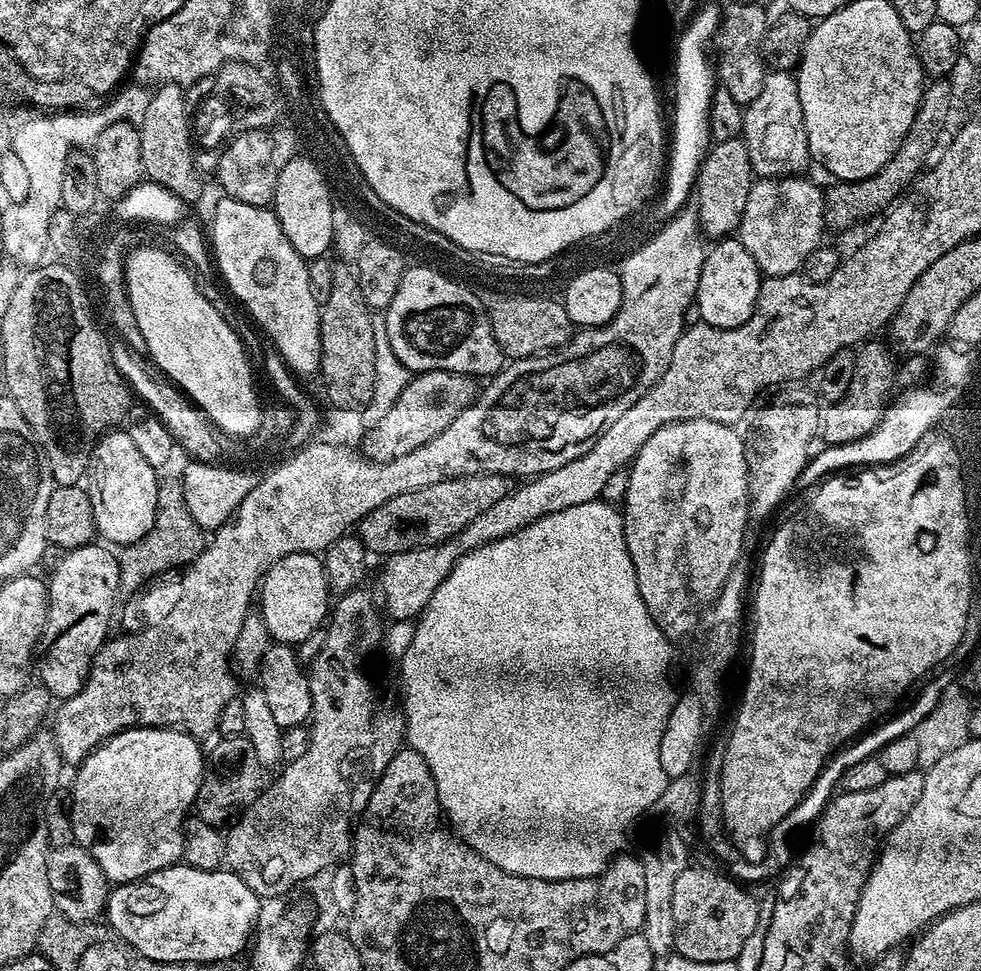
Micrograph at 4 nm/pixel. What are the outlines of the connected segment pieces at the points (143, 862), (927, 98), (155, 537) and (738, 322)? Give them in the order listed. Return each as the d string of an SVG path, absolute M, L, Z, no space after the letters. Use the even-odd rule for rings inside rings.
M127 728L125 732L119 732L116 736L111 736L105 744L95 748L83 764L75 769L76 785L72 788L72 808L70 815L72 817L72 839L80 844L102 866L102 874L113 884L128 884L131 880L141 880L143 876L154 874L163 868L171 868L177 863L184 854L184 834L183 827L186 823L186 817L193 811L196 803L196 795L200 792L200 779L204 776L205 753L200 753L197 737L189 736L183 730L175 728Z
M944 78L931 81L920 99L920 108L916 112L914 122L902 140L898 150L887 160L886 166L864 180L843 181L834 184L825 193L825 219L829 225L846 228L860 220L864 220L880 210L887 209L913 185L919 174L927 165L927 158L943 132L952 104L953 85Z
M179 479L163 481L158 490L158 506L156 507L154 526L144 535L143 540L127 545L119 553L119 595L124 598L132 597L149 582L171 573L168 572L171 568L180 568L183 564L184 567L191 565L193 560L199 558L205 547L205 533L198 526L198 522L194 522L190 510L186 510L181 481Z
M724 238L707 249L702 266L700 281L696 287L696 298L694 304L700 308L699 319L705 324L715 328L737 328L745 324L754 314L756 309L756 299L760 293L762 283L762 273L760 267L750 258L750 250L742 246L739 239Z

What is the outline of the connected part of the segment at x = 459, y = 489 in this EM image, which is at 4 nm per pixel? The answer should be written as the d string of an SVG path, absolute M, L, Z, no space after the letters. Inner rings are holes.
M494 474L455 476L453 480L443 480L434 482L434 486L419 488L406 494L398 494L390 498L382 506L378 506L370 514L366 514L358 525L358 535L360 541L368 547L369 553L384 552L391 554L394 552L409 552L415 548L429 548L432 544L442 544L446 540L451 540L458 535L461 530L469 525L474 518L488 510L495 502L499 502L512 492L514 487L513 479L509 476Z

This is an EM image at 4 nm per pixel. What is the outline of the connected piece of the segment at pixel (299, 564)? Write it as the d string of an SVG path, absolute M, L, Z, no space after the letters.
M296 552L265 572L258 589L258 611L264 617L273 641L299 646L325 623L330 612L328 599L330 593L321 557L310 552Z

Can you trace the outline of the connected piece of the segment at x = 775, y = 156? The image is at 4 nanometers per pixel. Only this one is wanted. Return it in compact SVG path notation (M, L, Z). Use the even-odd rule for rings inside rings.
M769 71L762 82L762 94L744 108L742 139L750 154L750 166L760 178L799 176L812 160L806 138L802 102L798 98L796 77L792 72Z

